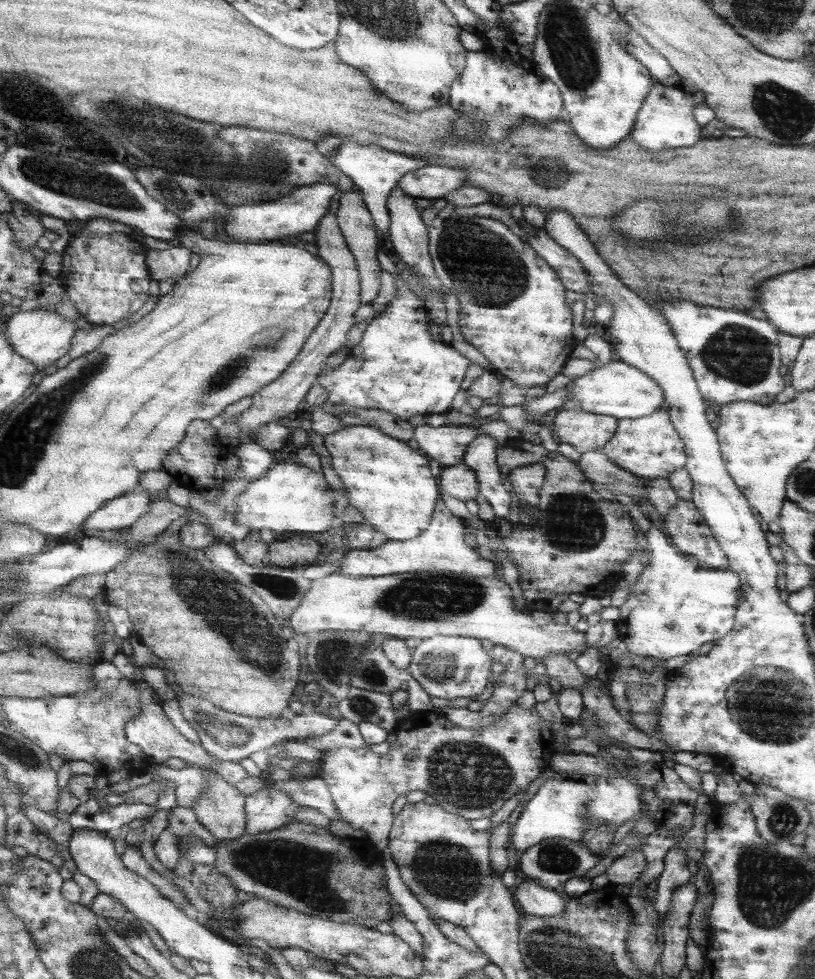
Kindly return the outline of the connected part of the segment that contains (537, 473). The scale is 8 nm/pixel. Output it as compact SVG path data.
M541 467L514 469L508 476L515 498L531 506L537 504L537 494L543 478L544 472Z

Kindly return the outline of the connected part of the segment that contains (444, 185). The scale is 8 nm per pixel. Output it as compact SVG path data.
M427 165L407 173L397 187L411 197L441 199L464 184L461 170Z

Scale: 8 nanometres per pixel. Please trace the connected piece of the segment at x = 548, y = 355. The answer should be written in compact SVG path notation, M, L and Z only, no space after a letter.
M470 216L467 218L459 217L458 219L448 218L443 225L443 231L437 236L439 240L433 240L433 242L431 242L433 267L435 267L435 271L437 271L437 275L439 275L439 279L441 279L446 290L456 295L459 300L461 308L458 313L459 324L464 339L485 357L485 360L489 362L492 371L497 376L503 376L503 378L511 380L513 384L524 386L524 388L546 386L553 376L560 374L561 369L566 364L566 361L570 359L570 354L577 345L572 334L573 324L570 304L564 301L565 288L563 288L559 277L548 264L545 264L543 259L536 256L533 249L529 247L529 243L521 241L521 239L513 234L501 221L489 217Z

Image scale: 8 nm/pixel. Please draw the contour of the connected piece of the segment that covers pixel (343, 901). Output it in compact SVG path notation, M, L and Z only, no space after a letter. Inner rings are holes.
M293 822L273 832L257 835L245 834L239 839L223 840L216 844L216 870L229 878L232 886L253 894L255 898L267 899L291 910L304 912L334 920L375 928L383 922L389 923L393 912L399 912L401 905L392 897L388 884L383 884L386 871L383 862L383 849L367 839L351 839L334 836L327 828L307 823Z

